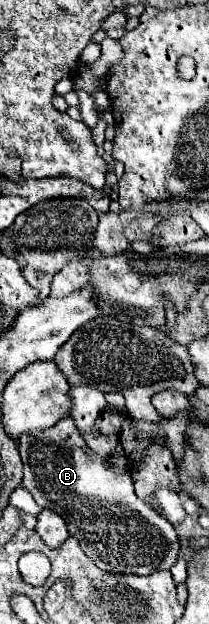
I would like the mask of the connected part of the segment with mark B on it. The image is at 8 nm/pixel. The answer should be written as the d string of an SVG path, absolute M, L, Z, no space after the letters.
M70 417L60 419L54 427L26 433L20 439L20 457L24 463L24 479L22 485L32 493L36 503L42 509L56 511L68 525L70 535L80 541L82 551L104 571L112 573L134 573L134 575L150 575L154 571L168 571L180 551L180 539L174 527L160 515L152 505L142 501L132 487L130 473L116 473L104 457L90 451L84 437L78 433L74 421Z

